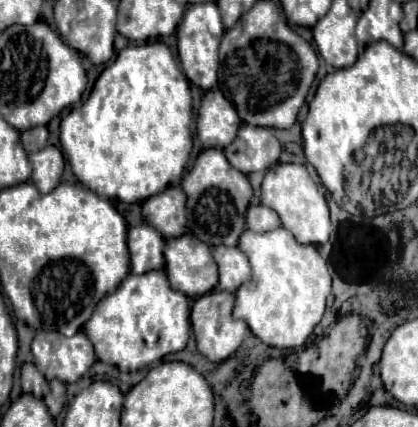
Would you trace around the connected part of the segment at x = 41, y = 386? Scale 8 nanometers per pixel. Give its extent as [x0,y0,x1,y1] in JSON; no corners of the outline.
[20,363,49,398]

